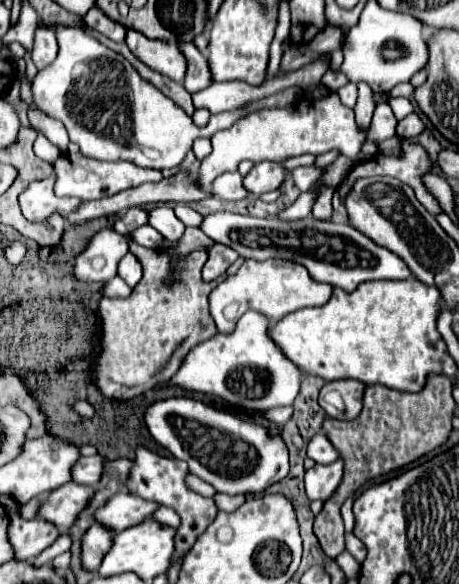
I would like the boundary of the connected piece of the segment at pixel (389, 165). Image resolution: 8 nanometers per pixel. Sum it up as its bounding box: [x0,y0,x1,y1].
[340,139,440,213]

